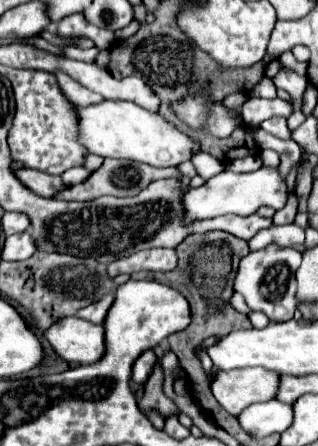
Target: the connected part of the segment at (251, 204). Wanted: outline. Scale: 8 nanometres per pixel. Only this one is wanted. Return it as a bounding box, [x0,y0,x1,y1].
[184,166,288,220]

